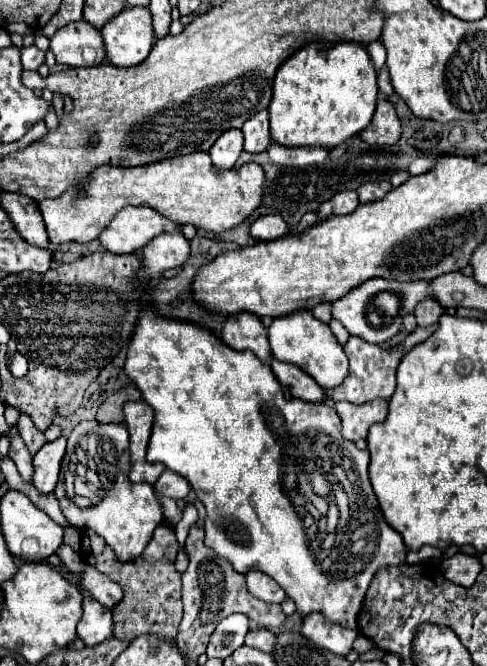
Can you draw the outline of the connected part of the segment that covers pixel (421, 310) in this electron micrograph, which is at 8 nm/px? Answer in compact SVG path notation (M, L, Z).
M432 299L422 301L422 303L416 307L416 311L414 311L420 327L430 327L430 325L434 325L434 323L440 319L442 313L444 313L444 309L442 309L436 301L432 301Z

